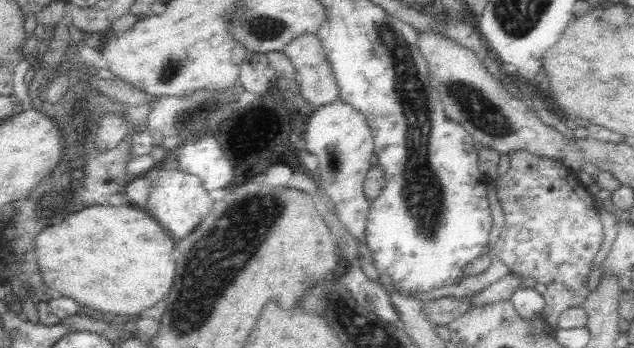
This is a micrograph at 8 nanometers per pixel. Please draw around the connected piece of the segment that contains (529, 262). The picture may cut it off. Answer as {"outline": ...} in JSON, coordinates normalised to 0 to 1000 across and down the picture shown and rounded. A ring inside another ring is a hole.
{"outline":[[[831,428],[808,434],[803,448],[806,486],[790,511],[785,549],[798,638],[778,698],[778,733],[792,747],[804,782],[817,782],[828,802],[839,796],[863,822],[858,842],[861,876],[853,908],[864,934],[877,943],[888,894],[918,879],[932,845],[931,833],[921,828],[920,810],[923,796],[929,796],[932,753],[954,684],[938,592],[938,546],[916,526],[912,491],[904,491],[872,451],[847,445]]]}

